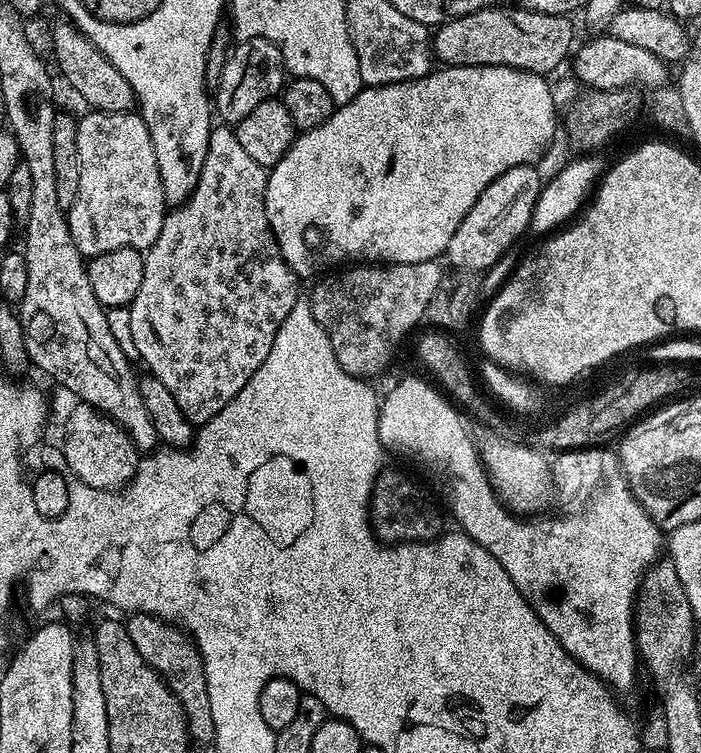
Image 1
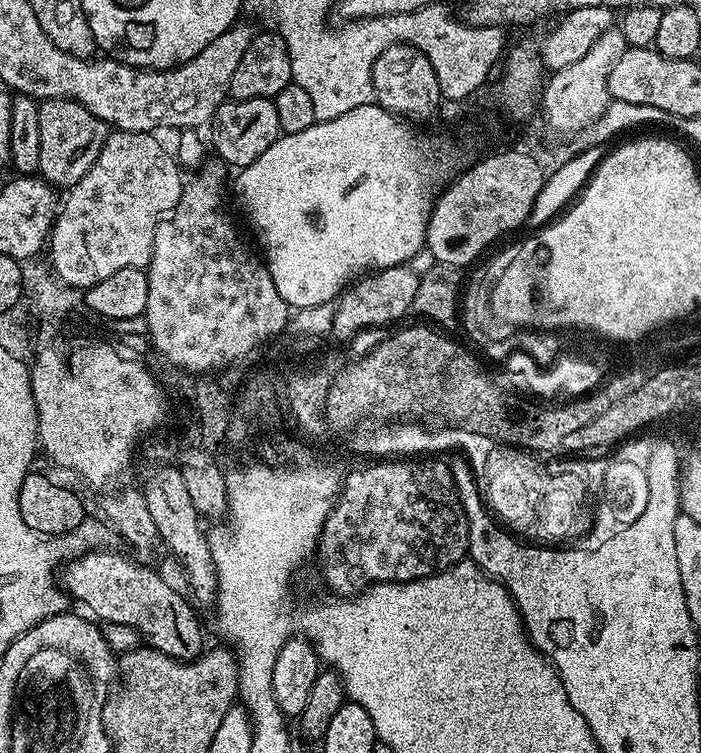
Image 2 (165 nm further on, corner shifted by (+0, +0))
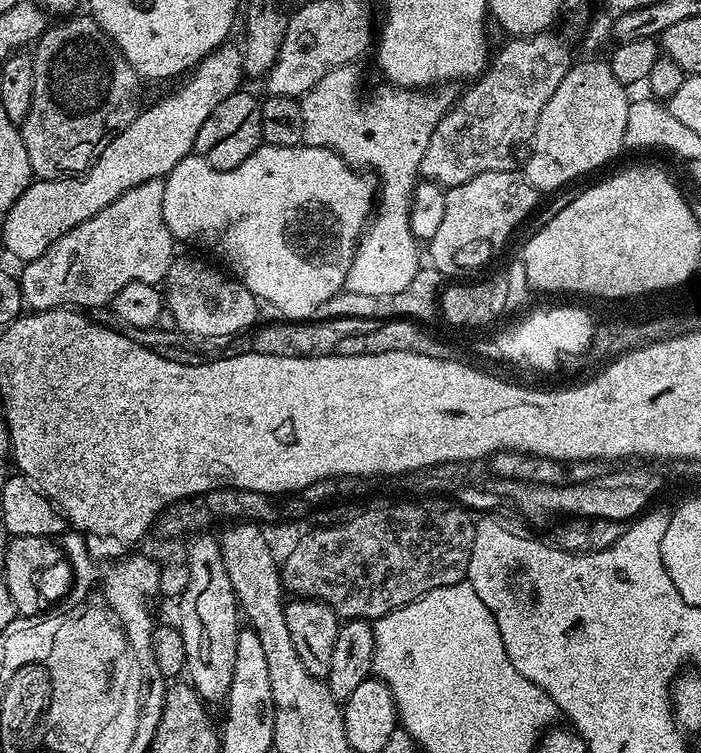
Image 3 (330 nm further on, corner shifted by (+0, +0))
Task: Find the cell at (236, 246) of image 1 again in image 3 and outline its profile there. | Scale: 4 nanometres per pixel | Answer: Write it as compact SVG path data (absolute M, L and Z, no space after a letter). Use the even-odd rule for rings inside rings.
M180 255L173 259L162 291L166 306L170 314L174 314L174 322L181 333L184 331L192 336L231 338L243 333L243 328L251 329L257 323L256 315L259 314L261 305L256 295L246 290L246 286L227 271L224 272L211 268L204 260L191 260L188 256Z

